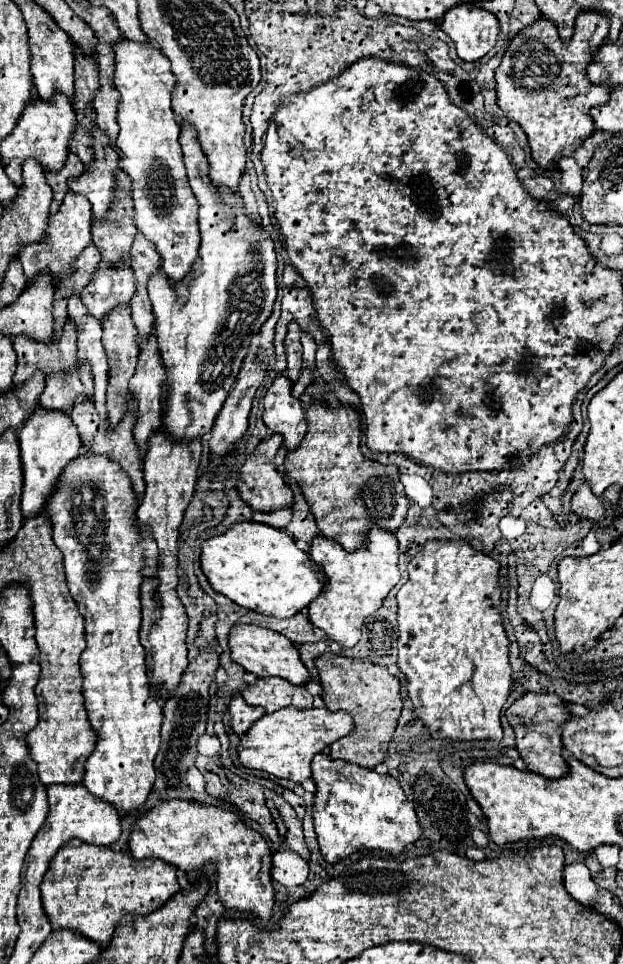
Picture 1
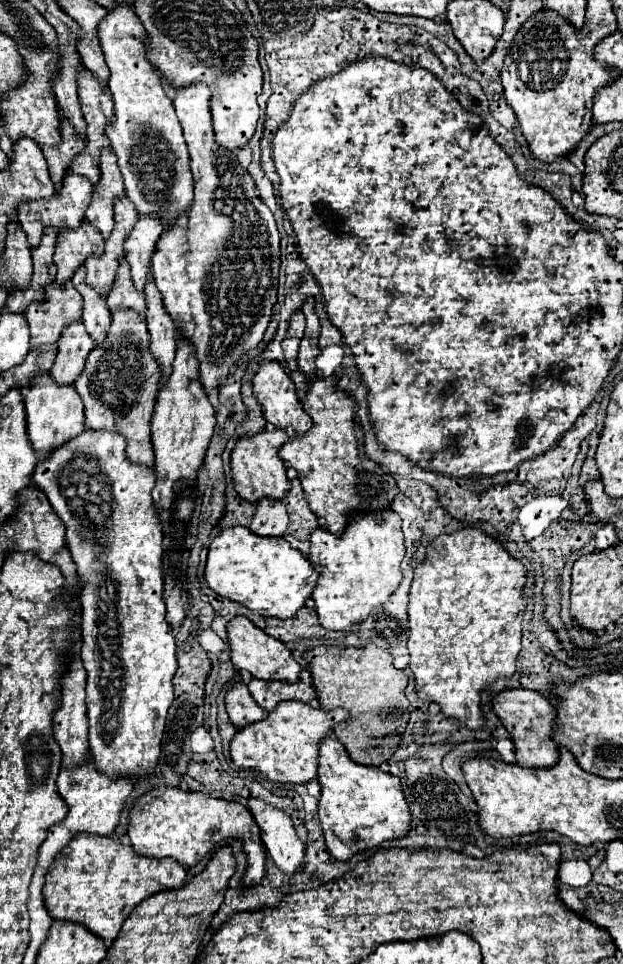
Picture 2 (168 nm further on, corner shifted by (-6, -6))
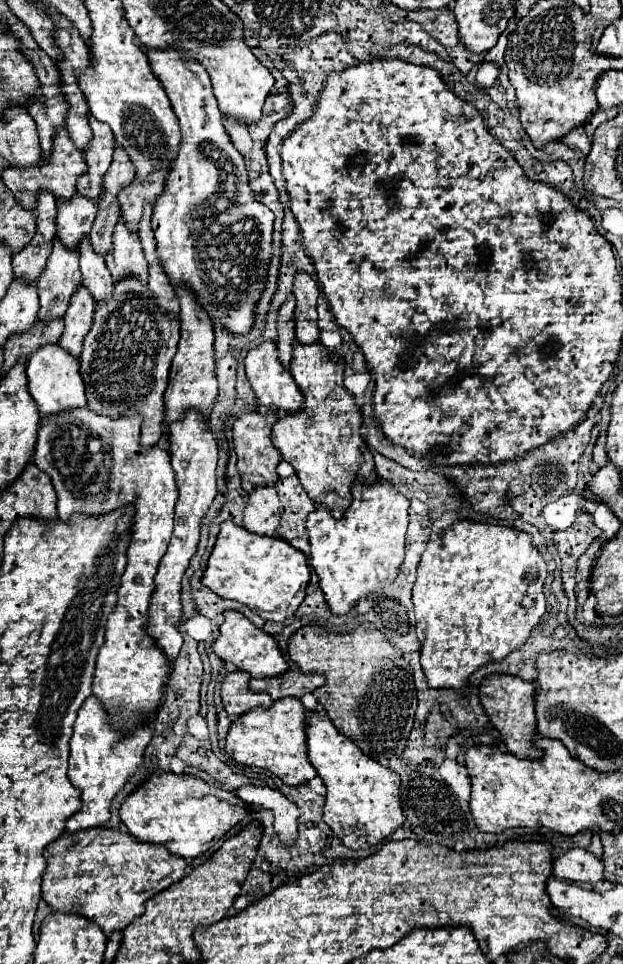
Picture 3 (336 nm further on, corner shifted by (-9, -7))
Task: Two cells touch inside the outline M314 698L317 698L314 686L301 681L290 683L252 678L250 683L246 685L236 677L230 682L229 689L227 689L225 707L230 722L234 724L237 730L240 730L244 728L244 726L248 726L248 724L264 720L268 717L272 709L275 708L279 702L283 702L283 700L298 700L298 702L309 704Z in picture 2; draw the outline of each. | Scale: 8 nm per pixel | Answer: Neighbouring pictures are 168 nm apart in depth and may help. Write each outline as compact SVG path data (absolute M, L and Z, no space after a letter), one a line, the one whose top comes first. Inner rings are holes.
M235 678L225 696L226 713L237 730L268 717L269 712L252 698L248 686Z
M252 678L247 686L252 698L269 713L283 700L298 700L309 704L317 698L314 686L301 681L290 683Z

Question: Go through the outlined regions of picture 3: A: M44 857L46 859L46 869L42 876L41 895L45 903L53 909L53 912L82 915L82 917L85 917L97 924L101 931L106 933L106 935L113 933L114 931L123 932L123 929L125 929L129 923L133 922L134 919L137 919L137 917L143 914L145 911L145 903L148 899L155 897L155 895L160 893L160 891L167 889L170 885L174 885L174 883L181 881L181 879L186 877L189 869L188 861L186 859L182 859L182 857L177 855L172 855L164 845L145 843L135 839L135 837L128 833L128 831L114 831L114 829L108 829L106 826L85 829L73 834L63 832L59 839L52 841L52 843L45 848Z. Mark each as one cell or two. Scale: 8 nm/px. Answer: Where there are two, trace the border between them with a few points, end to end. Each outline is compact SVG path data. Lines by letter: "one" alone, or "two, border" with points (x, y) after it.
A: one

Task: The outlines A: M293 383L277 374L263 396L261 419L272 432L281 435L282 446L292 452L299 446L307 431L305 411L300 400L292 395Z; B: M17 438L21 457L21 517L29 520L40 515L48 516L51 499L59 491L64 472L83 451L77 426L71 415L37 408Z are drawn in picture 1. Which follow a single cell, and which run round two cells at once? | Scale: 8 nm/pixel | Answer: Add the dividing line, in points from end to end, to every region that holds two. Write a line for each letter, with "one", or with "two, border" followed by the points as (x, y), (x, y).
A: one
B: one

